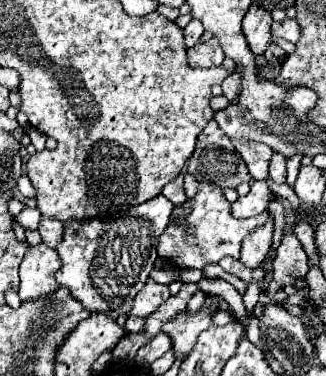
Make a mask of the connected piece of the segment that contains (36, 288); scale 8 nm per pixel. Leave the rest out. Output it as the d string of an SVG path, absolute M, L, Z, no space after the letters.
M45 244L31 246L29 254L25 254L19 268L21 302L53 294L57 290L55 272L59 268L61 268L61 260L55 250L49 250Z

